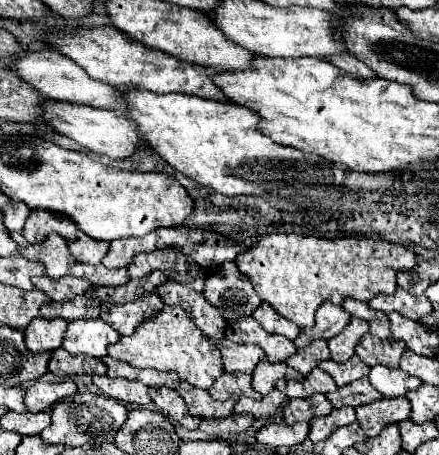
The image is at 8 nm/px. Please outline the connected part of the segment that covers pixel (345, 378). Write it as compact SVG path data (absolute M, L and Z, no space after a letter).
M356 355L344 363L334 363L334 361L320 361L318 363L320 369L324 369L326 373L332 375L332 379L336 381L338 387L344 387L356 379L362 379L370 373L370 367L364 365Z

